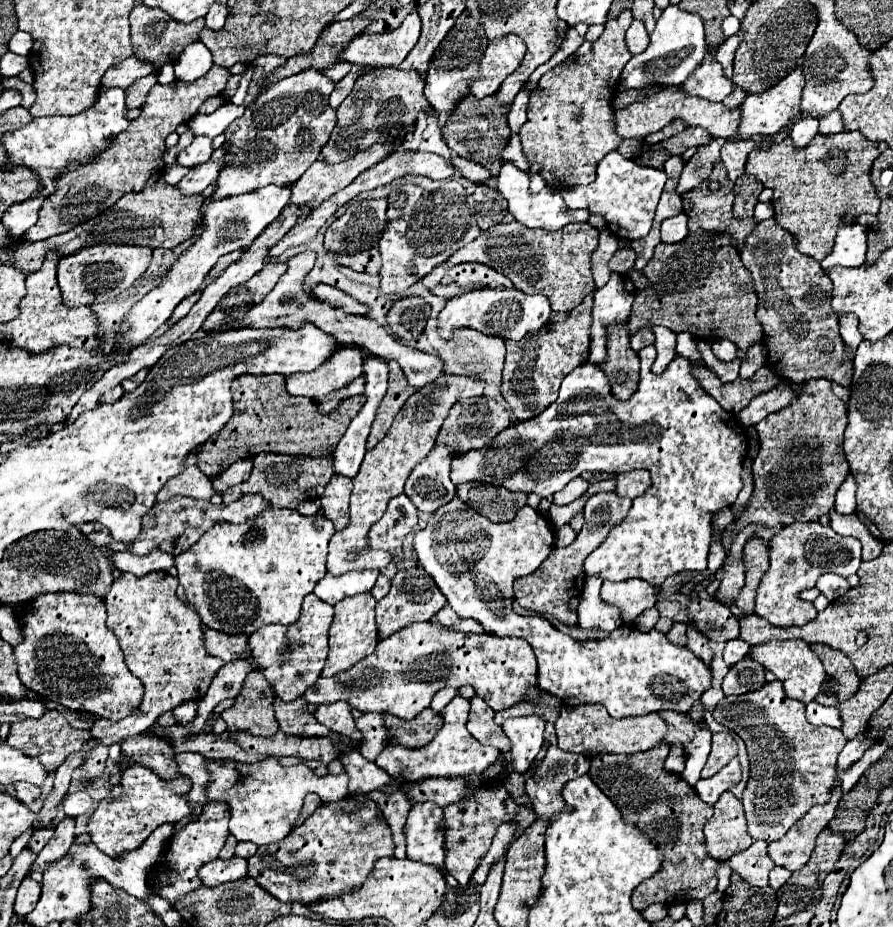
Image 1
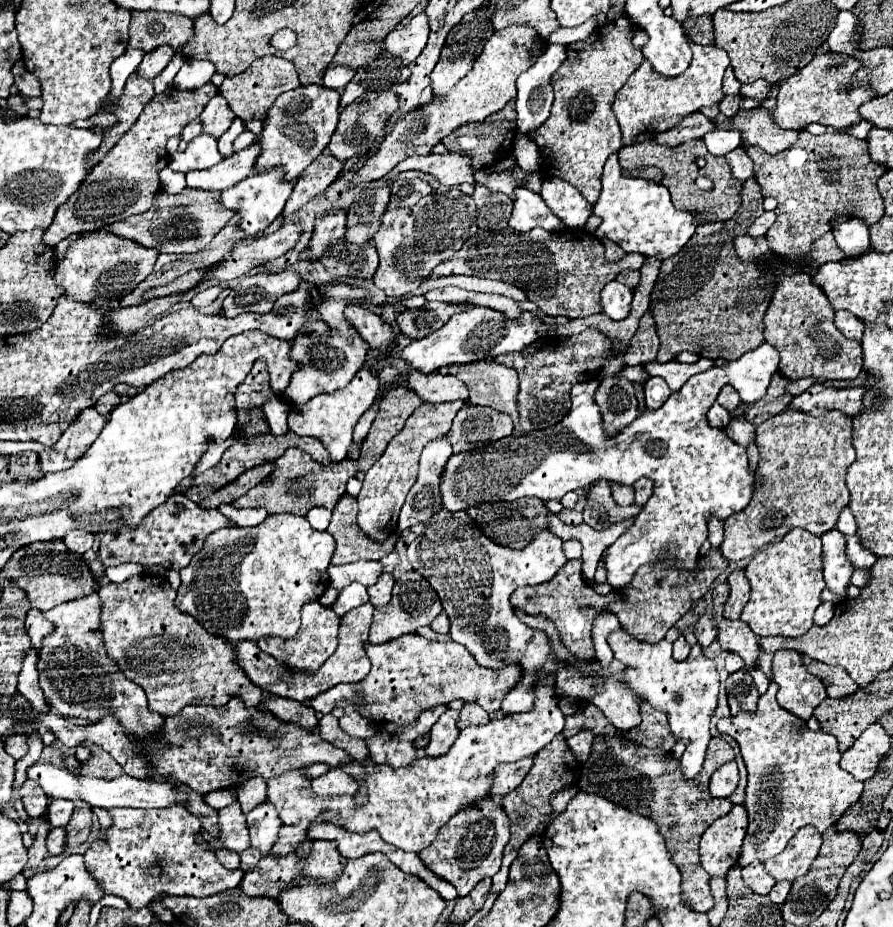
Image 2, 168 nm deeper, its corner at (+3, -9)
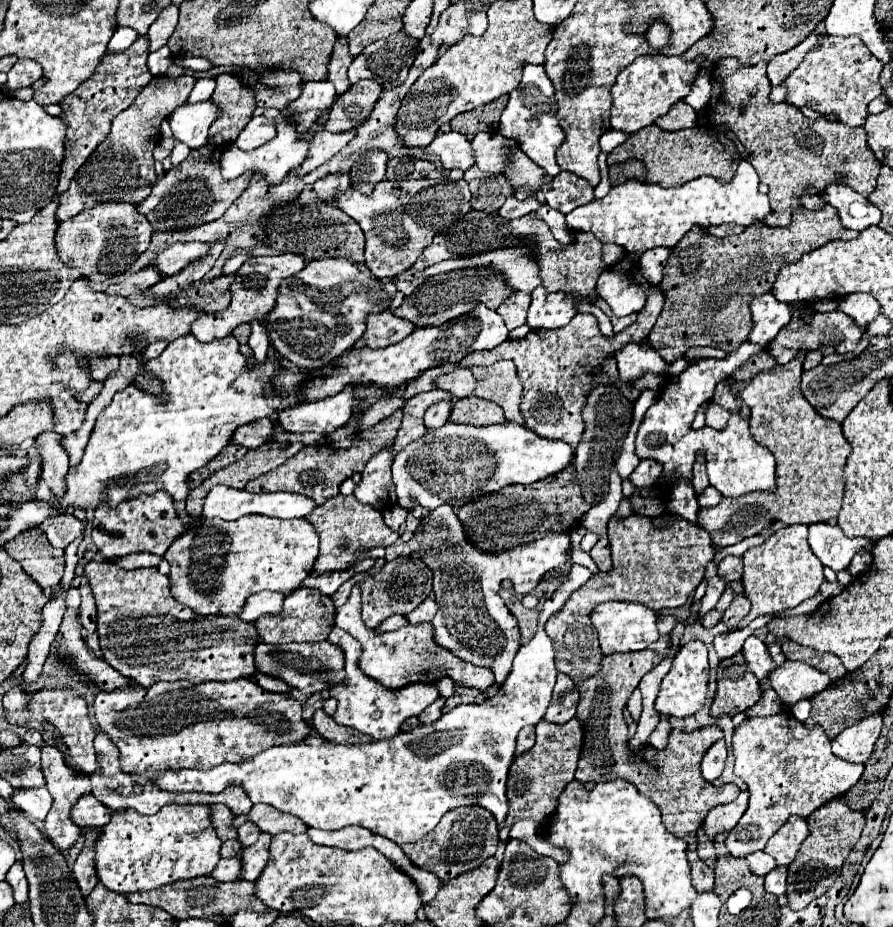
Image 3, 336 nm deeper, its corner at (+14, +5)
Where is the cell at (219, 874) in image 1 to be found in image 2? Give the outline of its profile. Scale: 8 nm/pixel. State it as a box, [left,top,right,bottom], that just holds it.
[84,805,242,909]

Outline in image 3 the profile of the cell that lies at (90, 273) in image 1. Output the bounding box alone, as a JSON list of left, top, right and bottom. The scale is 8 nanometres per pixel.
[55,203,153,283]

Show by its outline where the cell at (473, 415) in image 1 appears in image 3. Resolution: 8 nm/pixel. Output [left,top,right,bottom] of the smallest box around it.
[449,397,505,427]

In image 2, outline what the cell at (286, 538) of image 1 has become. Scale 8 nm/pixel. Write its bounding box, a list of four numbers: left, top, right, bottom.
[176,513,334,643]

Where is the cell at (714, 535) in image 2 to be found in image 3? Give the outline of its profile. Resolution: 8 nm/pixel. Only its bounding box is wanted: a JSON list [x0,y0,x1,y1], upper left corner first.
[693,457,709,495]

